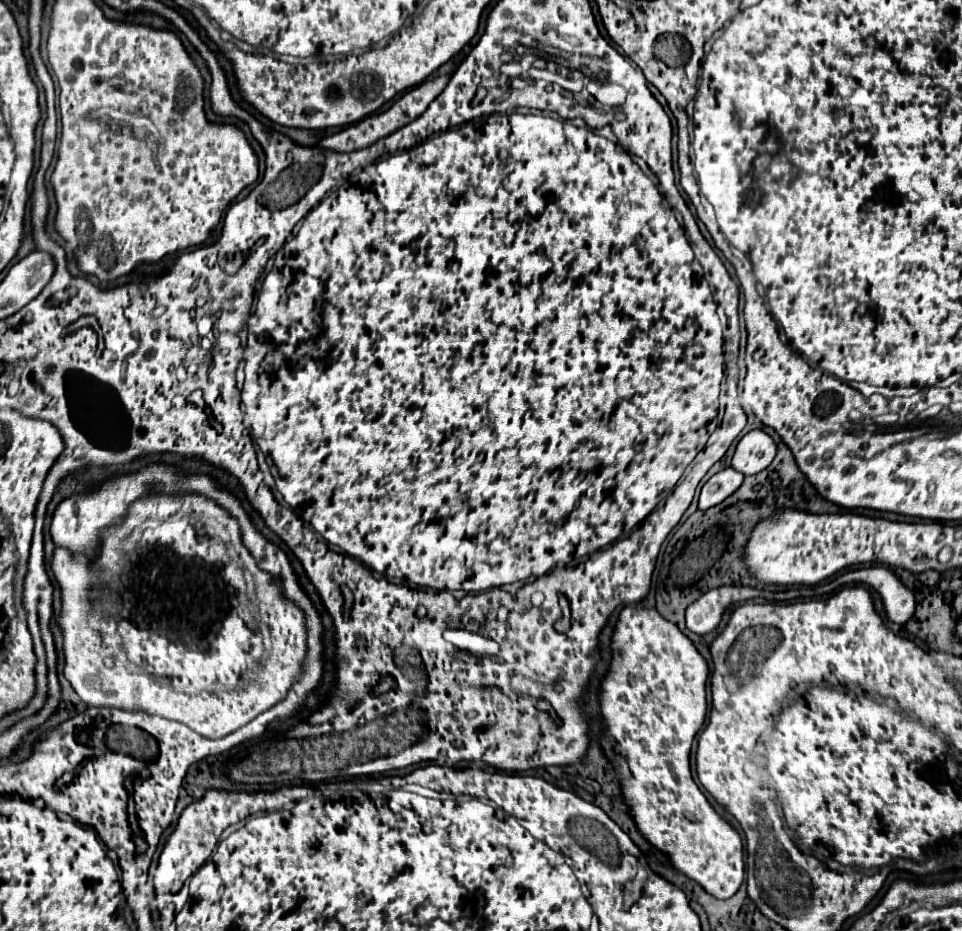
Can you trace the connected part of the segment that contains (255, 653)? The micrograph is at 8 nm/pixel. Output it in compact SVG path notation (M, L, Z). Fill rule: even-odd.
M149 486L141 498L137 498L129 504L127 516L119 524L103 530L103 543L97 560L83 558L83 554L73 556L65 548L55 546L51 568L63 588L63 612L57 620L59 628L63 632L63 652L65 652L63 674L87 706L139 710L145 714L155 714L155 716L163 716L163 718L181 722L205 738L223 738L223 736L235 732L237 728L245 726L247 722L251 722L255 716L269 710L277 702L285 700L285 696L291 690L291 686L295 684L295 680L303 676L303 664L305 664L305 656L307 656L307 626L304 613L295 606L295 602L291 602L283 594L283 588L279 584L275 584L273 576L257 566L251 552L243 546L239 520L233 518L229 514L229 510L221 508L213 498L209 498L205 494L165 494L165 492L157 492L155 486ZM147 520L159 520L159 522L155 526L147 528ZM151 554L155 556L155 564L149 564ZM248 586L254 589L251 598L247 594ZM261 604L271 604L271 606L279 604L281 610L285 612L285 616L281 620L259 620Z

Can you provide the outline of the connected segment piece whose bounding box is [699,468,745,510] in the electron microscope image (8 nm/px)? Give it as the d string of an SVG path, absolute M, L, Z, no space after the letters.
M723 468L715 476L711 476L705 482L705 486L701 488L699 510L707 510L707 508L723 502L731 492L735 492L741 486L743 478L745 476L741 472L737 472L735 468Z

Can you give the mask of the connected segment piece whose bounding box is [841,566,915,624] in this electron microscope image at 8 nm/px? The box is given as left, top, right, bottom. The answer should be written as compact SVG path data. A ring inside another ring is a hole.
M885 566L849 570L841 578L845 578L845 584L865 584L873 588L883 602L887 620L891 622L905 624L915 612L913 592L901 584L901 580L893 574L893 570Z

